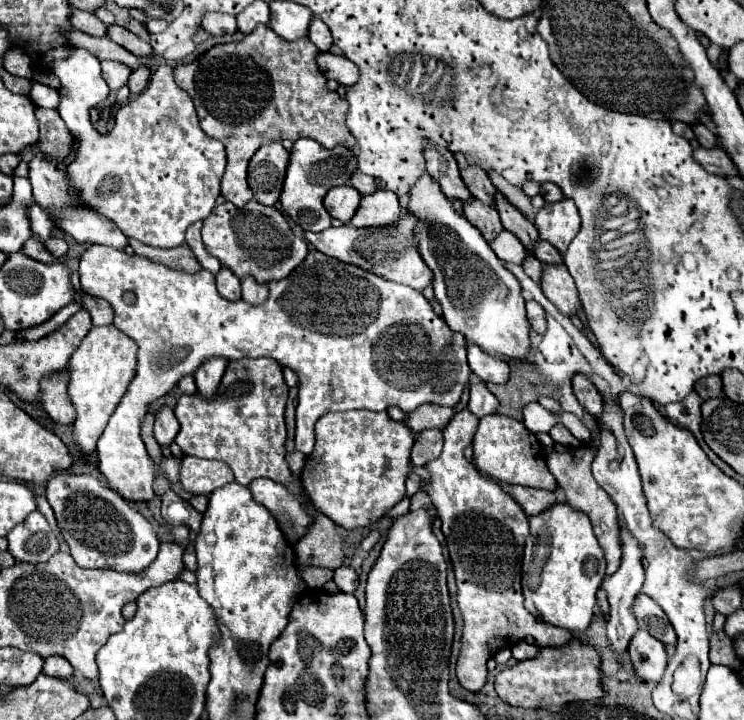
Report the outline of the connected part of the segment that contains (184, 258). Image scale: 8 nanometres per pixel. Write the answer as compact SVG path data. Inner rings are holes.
M129 238L129 246L131 246L137 254L143 254L143 256L150 260L155 260L155 262L167 266L179 266L179 268L185 270L185 272L193 272L193 270L199 270L199 268L201 268L187 244L171 249L161 249L147 246L147 244L143 244L143 242L135 240L135 238Z

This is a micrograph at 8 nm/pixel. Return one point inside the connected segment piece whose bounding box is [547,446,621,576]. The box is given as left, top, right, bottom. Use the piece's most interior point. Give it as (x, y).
(572, 469)

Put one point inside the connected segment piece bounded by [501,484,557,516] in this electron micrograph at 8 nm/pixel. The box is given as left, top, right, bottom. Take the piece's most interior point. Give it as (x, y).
(533, 501)

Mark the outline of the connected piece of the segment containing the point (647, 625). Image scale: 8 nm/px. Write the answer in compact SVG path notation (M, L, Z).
M641 592L635 598L633 612L637 616L641 630L647 630L651 636L661 640L663 644L675 644L677 642L677 634L675 634L669 618L667 618L667 614L661 610L661 606L657 602L653 602L653 598L649 598L647 594Z

